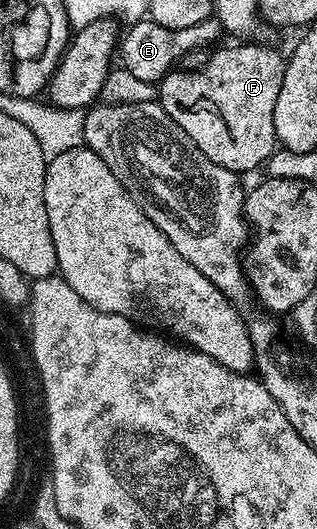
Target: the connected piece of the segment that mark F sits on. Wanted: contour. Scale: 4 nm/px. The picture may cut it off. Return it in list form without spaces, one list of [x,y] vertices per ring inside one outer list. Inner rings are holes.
[[[244,41],[241,47],[213,50],[206,65],[199,71],[176,69],[158,84],[158,102],[164,112],[186,131],[187,136],[214,164],[237,173],[252,171],[255,167],[263,168],[278,147],[274,133],[274,101],[278,101],[278,89],[282,89],[286,59],[274,48],[263,47],[256,42],[260,41]]]

